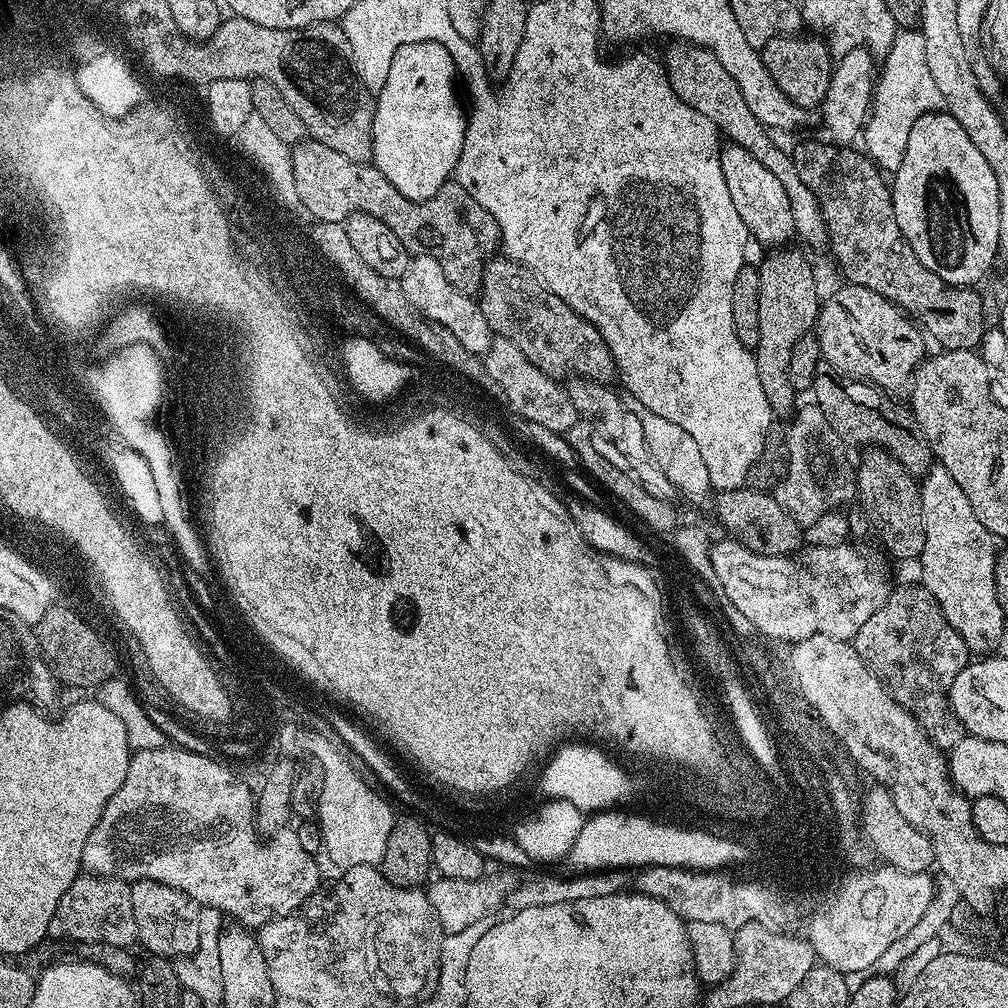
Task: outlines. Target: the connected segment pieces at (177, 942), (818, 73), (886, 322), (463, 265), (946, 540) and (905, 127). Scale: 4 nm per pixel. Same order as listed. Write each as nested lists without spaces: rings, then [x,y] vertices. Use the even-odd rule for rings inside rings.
[[[137,880],[132,884],[130,902],[134,902],[134,922],[136,923],[136,935],[139,943],[145,944],[151,955],[165,958],[179,958],[188,956],[198,946],[198,914],[200,908],[196,901],[190,899],[186,894],[166,886],[162,882],[153,880]]]
[[[804,35],[775,36],[759,49],[759,53],[769,77],[778,86],[778,90],[782,90],[782,94],[786,94],[786,98],[793,100],[798,107],[815,110],[823,105],[824,95],[832,81],[834,55],[832,56],[833,49],[823,39],[815,35]]]
[[[844,282],[829,300],[827,297],[821,303],[814,329],[815,338],[820,343],[820,355],[827,363],[835,366],[842,374],[853,376],[855,380],[865,381],[889,393],[896,392],[899,388],[907,389],[913,372],[925,359],[924,340],[920,334],[922,335],[921,329],[892,301],[866,286],[851,282]]]
[[[310,140],[301,141],[291,149],[292,163],[290,169],[295,180],[299,180],[299,192],[308,208],[312,208],[313,213],[318,214],[319,221],[343,222],[348,219],[353,212],[365,212],[390,226],[394,234],[402,242],[402,246],[412,254],[423,254],[434,258],[442,266],[446,278],[452,280],[452,285],[458,290],[469,294],[476,294],[480,291],[480,277],[484,270],[486,261],[497,251],[501,243],[500,231],[496,225],[496,220],[466,190],[462,185],[449,182],[444,184],[428,200],[408,200],[378,169],[371,163],[359,164],[346,154],[338,154],[338,150],[330,150],[330,146],[314,143]]]
[[[939,462],[933,463],[924,473],[919,485],[922,498],[922,522],[924,523],[924,549],[918,558],[921,576],[919,579],[924,588],[930,590],[930,594],[934,594],[934,598],[940,603],[940,609],[946,622],[950,622],[950,626],[958,630],[962,642],[966,642],[969,653],[991,653],[999,645],[1002,630],[1006,627],[1006,613],[996,600],[997,537],[991,536],[986,526],[978,522],[970,498],[962,494],[962,486],[954,482],[950,470],[946,470]]]
[[[903,29],[899,31],[893,40],[891,47],[885,53],[884,59],[884,68],[882,70],[882,74],[878,76],[876,82],[876,91],[874,94],[874,107],[871,109],[869,113],[869,118],[865,125],[865,130],[862,134],[862,141],[864,140],[866,146],[864,146],[869,159],[874,161],[877,167],[880,167],[883,171],[886,172],[894,172],[902,164],[902,160],[905,158],[906,154],[906,145],[909,142],[909,134],[910,127],[914,126],[914,122],[918,120],[918,118],[925,116],[926,113],[948,113],[951,116],[953,115],[951,101],[948,100],[948,93],[943,92],[943,89],[936,82],[936,76],[932,74],[931,65],[928,64],[928,52],[927,52],[927,37],[926,34],[923,34],[920,29]]]

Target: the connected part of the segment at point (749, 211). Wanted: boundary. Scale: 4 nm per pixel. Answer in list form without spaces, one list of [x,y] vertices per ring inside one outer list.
[[[728,142],[720,149],[722,174],[726,178],[726,186],[730,186],[730,199],[734,201],[734,210],[742,217],[749,237],[760,244],[765,244],[765,249],[772,250],[777,246],[789,243],[788,239],[796,236],[794,226],[794,213],[790,210],[790,198],[786,198],[786,189],[750,150]]]

